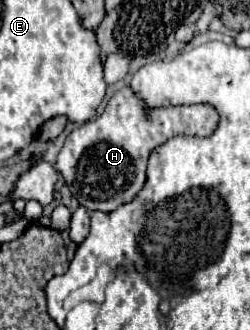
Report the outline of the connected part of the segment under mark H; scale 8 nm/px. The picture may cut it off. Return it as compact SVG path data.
M129 87L117 91L101 117L89 119L67 137L55 167L65 177L71 193L87 211L113 211L131 201L145 183L149 151L173 135L211 135L219 115L211 105L189 105L145 111Z

